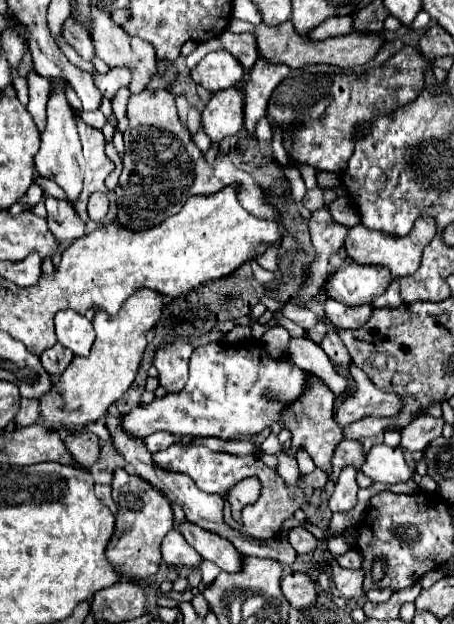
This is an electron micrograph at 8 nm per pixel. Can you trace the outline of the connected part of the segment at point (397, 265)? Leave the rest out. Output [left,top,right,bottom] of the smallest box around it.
[345,215,437,277]

